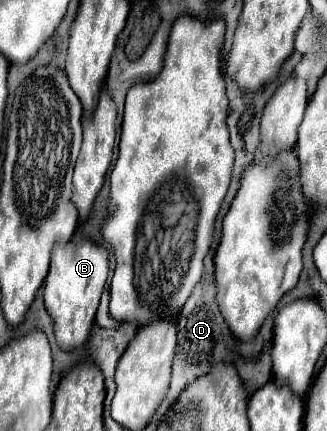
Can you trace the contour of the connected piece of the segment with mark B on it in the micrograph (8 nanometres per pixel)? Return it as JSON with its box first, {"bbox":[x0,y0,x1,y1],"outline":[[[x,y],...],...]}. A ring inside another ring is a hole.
{"bbox":[44,235,108,351],"outline":[[[74,235],[68,243],[58,243],[52,249],[52,263],[48,279],[44,281],[44,303],[54,319],[54,333],[58,345],[68,351],[84,345],[88,339],[100,295],[104,291],[108,275],[108,253],[106,249],[94,245],[82,235]]]}

